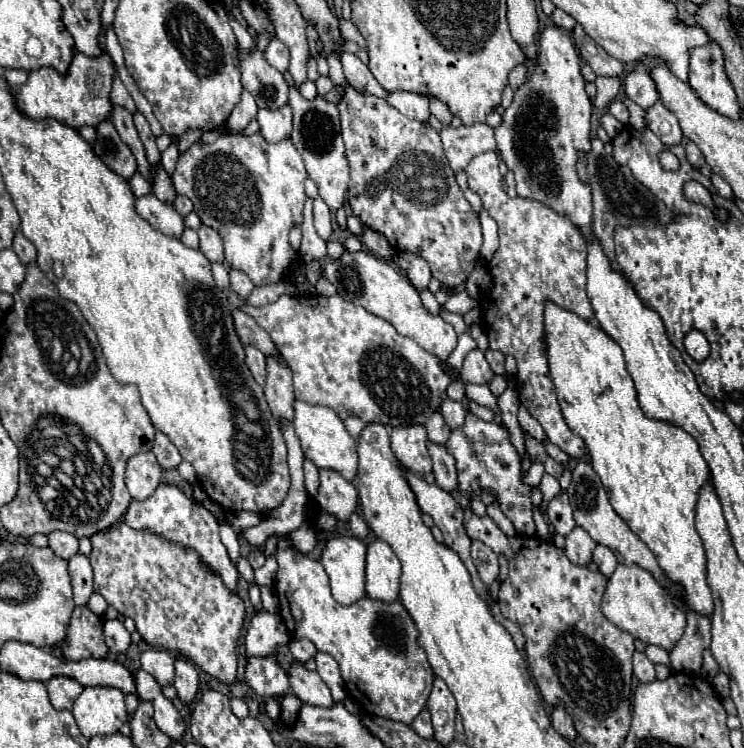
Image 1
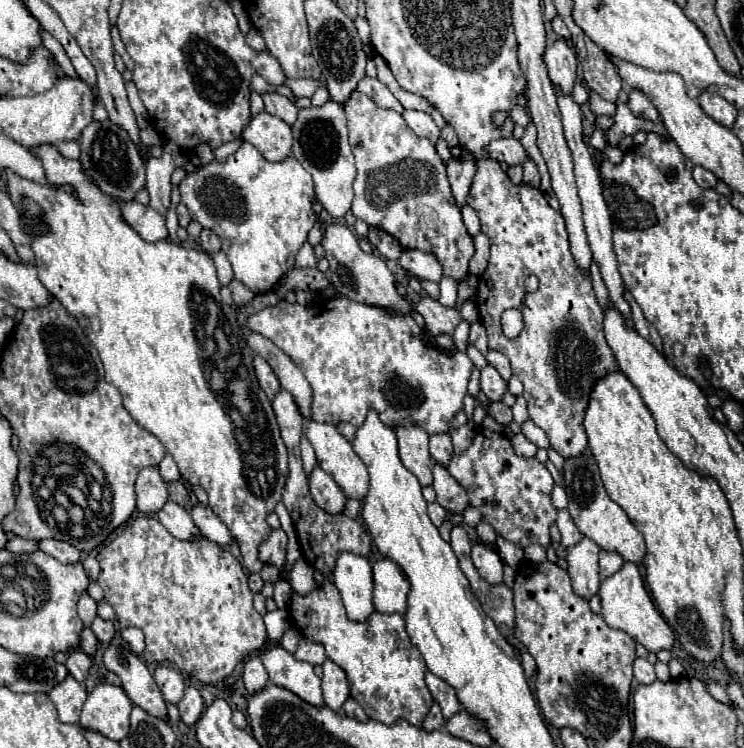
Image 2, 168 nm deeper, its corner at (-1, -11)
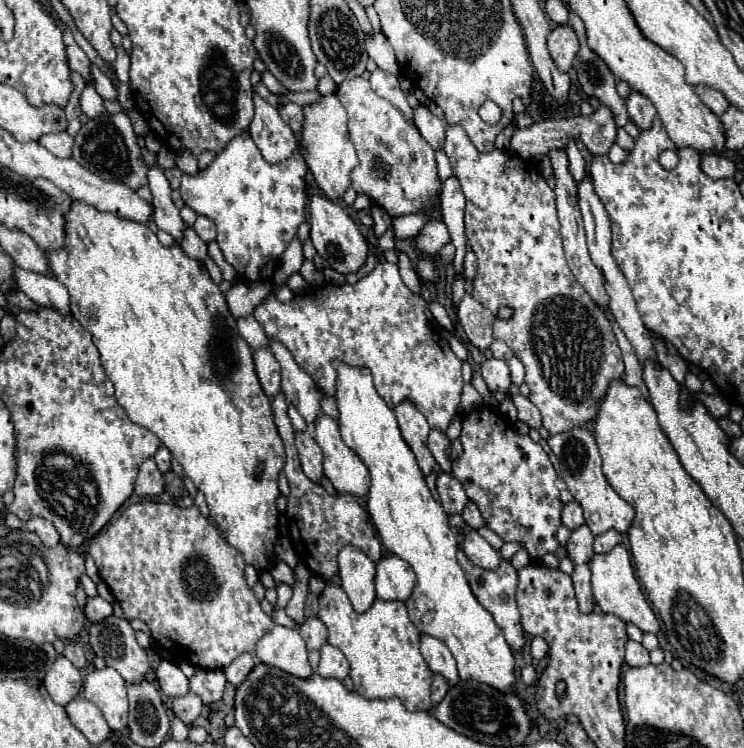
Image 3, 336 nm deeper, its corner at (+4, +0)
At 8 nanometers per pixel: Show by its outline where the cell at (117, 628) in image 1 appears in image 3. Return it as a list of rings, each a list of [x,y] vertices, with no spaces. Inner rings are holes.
[[[101,597],[87,599],[85,617],[87,617],[91,623],[97,623],[97,621],[103,621],[103,619],[111,617],[111,613],[113,613],[113,607],[111,607],[111,603],[107,603],[105,599],[101,599]]]

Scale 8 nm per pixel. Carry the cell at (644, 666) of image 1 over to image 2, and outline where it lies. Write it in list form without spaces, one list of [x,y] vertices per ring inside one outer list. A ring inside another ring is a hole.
[[[636,658],[636,660],[634,660],[634,678],[636,678],[640,684],[652,684],[652,682],[656,680],[654,666],[652,666],[646,658]]]

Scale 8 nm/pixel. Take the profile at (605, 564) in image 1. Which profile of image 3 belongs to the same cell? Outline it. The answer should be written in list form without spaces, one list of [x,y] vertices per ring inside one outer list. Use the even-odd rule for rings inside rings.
[[[611,529],[611,531],[595,537],[593,549],[595,549],[595,553],[609,553],[609,551],[611,551],[615,545],[619,545],[621,541],[623,541],[623,535]]]

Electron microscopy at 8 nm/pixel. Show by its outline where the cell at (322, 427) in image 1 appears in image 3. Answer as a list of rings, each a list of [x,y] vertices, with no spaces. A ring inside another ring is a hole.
[[[319,415],[315,421],[315,443],[323,451],[325,477],[339,493],[363,497],[369,491],[369,471],[363,461],[343,443],[339,425],[327,415]]]

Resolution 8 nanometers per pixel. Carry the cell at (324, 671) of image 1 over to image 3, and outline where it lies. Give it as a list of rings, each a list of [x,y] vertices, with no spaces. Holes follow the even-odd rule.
[[[325,643],[319,653],[321,653],[321,661],[319,661],[317,673],[321,677],[343,681],[349,675],[349,663],[347,663],[345,655],[337,647]]]

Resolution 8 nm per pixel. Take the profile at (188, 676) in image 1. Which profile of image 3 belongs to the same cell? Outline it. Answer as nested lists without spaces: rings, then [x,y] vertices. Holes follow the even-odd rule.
[[[189,691],[187,695],[181,695],[181,697],[175,697],[175,699],[173,699],[173,711],[175,711],[175,715],[177,715],[185,725],[191,725],[191,723],[199,717],[201,709],[203,709],[203,701],[201,701],[201,697],[199,697],[197,693],[193,693],[193,691]]]

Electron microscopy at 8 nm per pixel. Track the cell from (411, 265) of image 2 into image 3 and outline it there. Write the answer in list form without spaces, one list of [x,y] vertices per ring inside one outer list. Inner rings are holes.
[[[431,219],[427,221],[427,225],[419,231],[419,235],[415,237],[415,247],[421,255],[427,257],[437,257],[439,251],[449,243],[449,233],[447,227],[443,225],[443,221],[439,219]]]

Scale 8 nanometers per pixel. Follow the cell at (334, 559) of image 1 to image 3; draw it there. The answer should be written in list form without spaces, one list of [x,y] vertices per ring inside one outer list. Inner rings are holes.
[[[345,545],[339,555],[339,579],[353,609],[365,613],[375,601],[375,563],[357,547]]]

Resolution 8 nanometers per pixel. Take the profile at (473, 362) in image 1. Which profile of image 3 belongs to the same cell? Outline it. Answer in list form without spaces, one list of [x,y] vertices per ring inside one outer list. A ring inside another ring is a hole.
[[[485,359],[479,367],[487,387],[491,391],[501,391],[501,393],[507,393],[509,391],[509,385],[511,385],[511,377],[509,377],[509,367],[505,361],[499,361],[499,359]]]

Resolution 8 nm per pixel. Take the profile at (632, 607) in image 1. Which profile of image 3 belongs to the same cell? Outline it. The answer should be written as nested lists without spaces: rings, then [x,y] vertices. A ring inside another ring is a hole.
[[[617,545],[611,553],[605,555],[593,555],[591,559],[591,583],[593,583],[593,599],[595,603],[601,607],[603,613],[613,613],[617,617],[621,617],[625,623],[633,623],[637,625],[643,633],[659,633],[659,619],[655,617],[651,605],[647,603],[641,585],[635,577],[631,559],[629,559],[629,551],[625,549],[625,545]]]

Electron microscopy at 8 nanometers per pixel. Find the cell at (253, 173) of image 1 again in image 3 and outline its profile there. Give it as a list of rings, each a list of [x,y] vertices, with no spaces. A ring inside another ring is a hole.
[[[243,131],[227,143],[209,167],[193,177],[183,175],[179,191],[187,207],[215,221],[217,243],[237,275],[243,281],[261,281],[275,273],[283,251],[305,221],[305,177],[307,163],[299,151],[281,163],[267,163],[251,135]]]

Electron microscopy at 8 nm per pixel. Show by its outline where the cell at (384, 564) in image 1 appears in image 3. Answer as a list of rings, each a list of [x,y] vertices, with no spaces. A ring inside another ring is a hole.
[[[385,555],[377,561],[375,591],[383,601],[407,601],[415,587],[413,569],[397,555]]]

